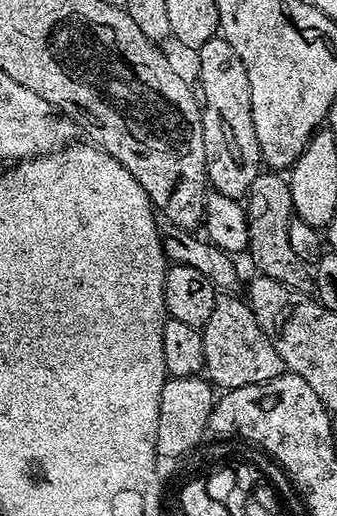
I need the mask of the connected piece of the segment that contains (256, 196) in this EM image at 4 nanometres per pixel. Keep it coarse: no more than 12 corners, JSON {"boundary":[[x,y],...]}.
{"boundary":[[263,170],[246,190],[253,270],[313,292],[288,242],[287,176]]}

